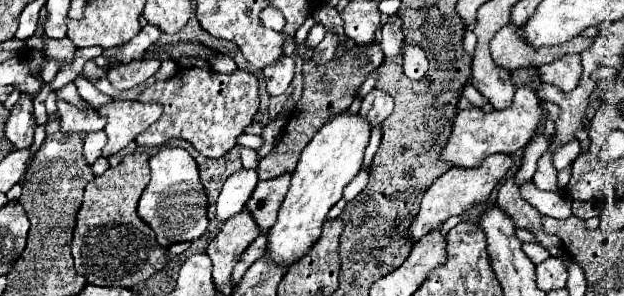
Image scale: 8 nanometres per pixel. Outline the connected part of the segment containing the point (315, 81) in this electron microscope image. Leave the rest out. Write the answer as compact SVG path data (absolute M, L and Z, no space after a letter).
M370 43L367 47L355 45L346 55L334 57L332 61L322 63L322 65L314 63L314 59L304 61L304 91L302 91L302 97L296 103L296 109L290 113L286 133L282 135L280 143L260 161L260 165L258 165L260 181L268 181L268 179L274 179L282 173L294 171L296 163L300 161L302 149L308 145L308 141L314 137L314 133L320 129L320 125L326 123L332 113L346 111L352 105L354 95L358 93L360 85L368 77L368 71L380 67L382 61L384 61L384 53L380 49L380 43Z

